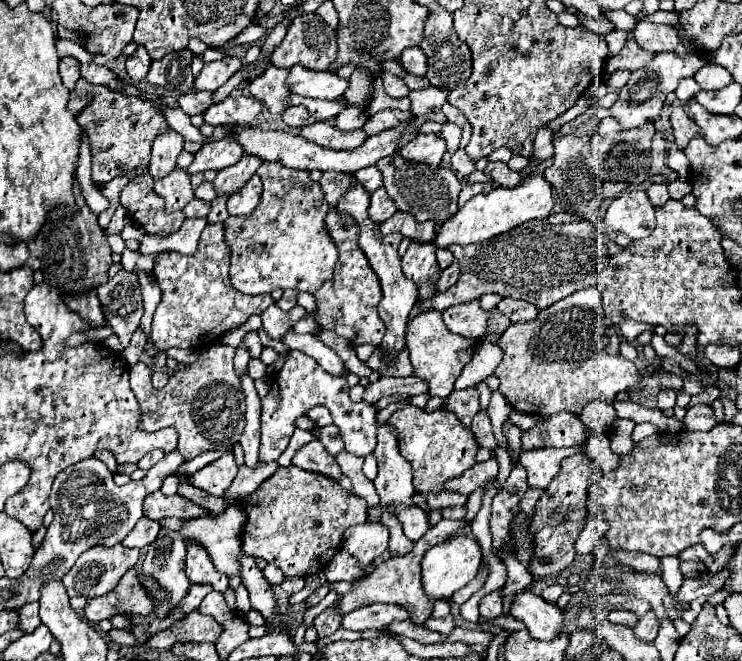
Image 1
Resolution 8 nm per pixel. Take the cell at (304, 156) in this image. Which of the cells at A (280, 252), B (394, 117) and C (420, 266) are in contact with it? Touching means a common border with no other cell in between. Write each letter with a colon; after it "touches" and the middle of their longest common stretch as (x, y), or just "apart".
A: touches (285, 165)
B: touches (391, 127)
C: apart

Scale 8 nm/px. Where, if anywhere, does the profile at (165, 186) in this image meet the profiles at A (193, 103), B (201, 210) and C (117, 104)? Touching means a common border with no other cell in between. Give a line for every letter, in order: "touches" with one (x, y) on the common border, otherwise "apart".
A: apart
B: touches (186, 204)
C: apart

